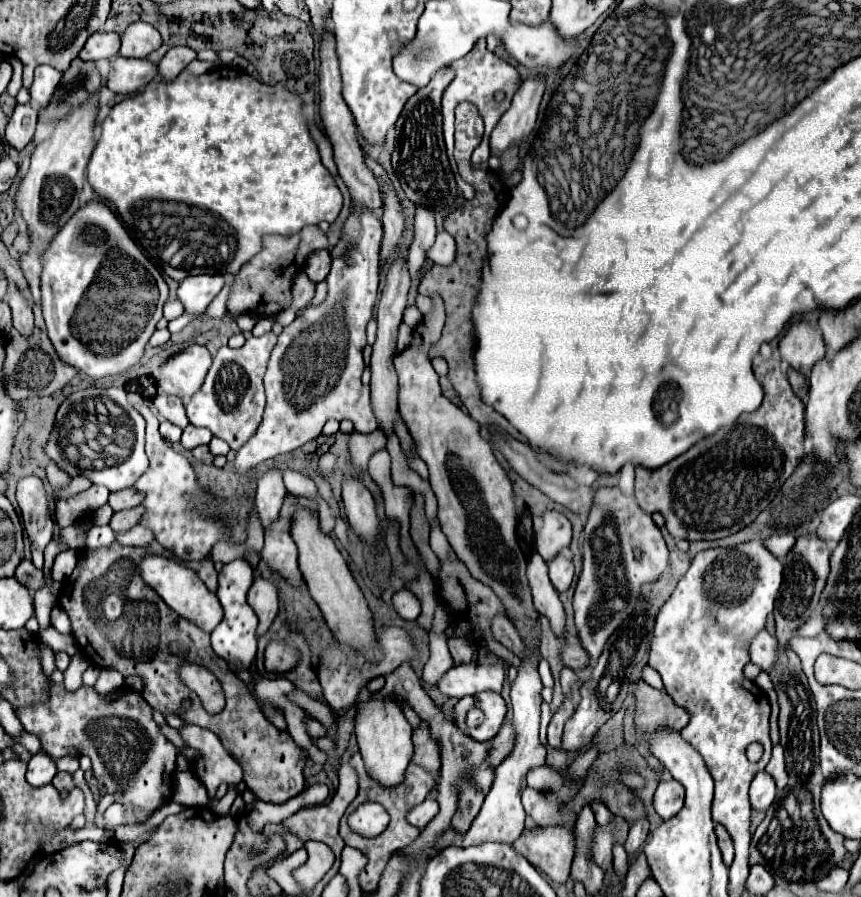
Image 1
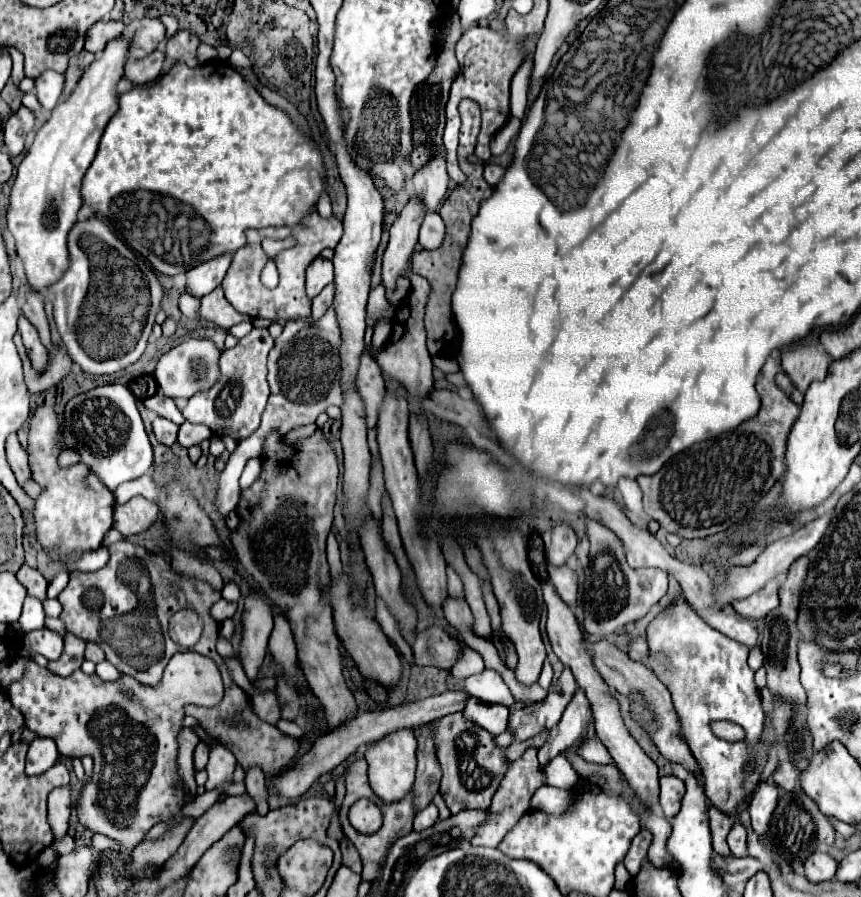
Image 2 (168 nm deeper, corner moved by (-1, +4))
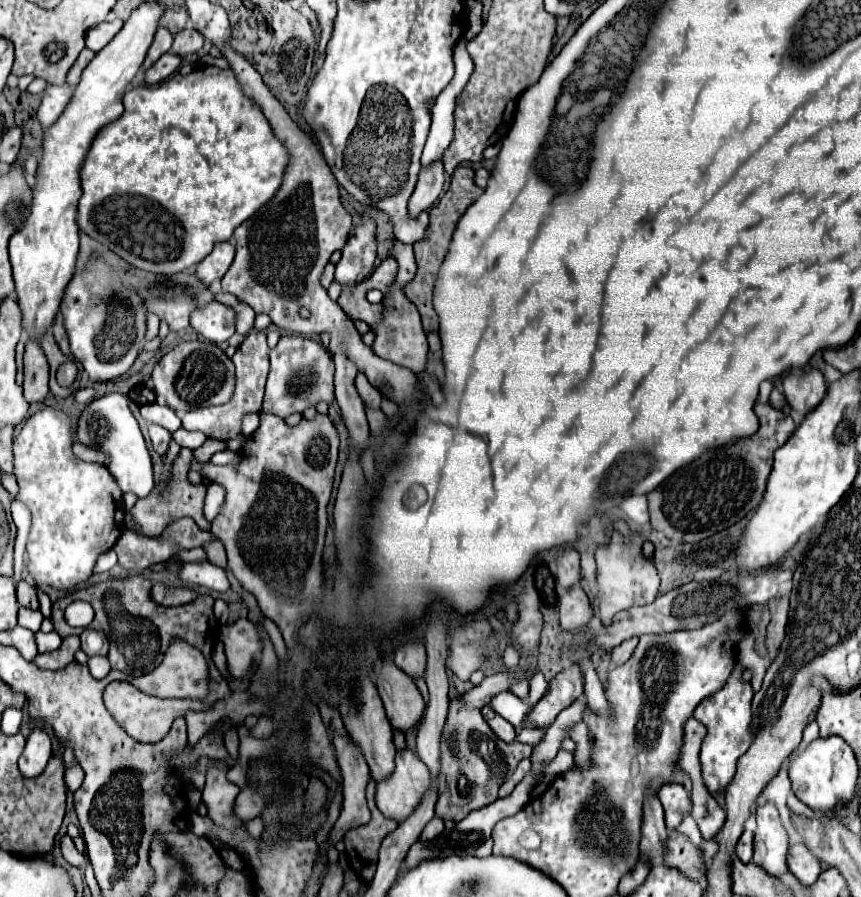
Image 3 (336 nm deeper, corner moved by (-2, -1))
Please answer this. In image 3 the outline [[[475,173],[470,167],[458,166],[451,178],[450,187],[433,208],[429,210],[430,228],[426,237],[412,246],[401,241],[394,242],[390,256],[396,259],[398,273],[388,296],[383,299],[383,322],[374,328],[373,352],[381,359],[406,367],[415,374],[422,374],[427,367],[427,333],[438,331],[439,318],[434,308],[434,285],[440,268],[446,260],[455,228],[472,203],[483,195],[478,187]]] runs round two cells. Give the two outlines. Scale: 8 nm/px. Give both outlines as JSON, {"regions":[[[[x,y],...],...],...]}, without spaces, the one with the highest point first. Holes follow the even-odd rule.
{"regions":[[[[458,166],[455,168],[451,178],[450,187],[444,193],[443,197],[433,208],[429,210],[430,228],[428,228],[426,237],[419,242],[414,243],[414,258],[416,260],[417,272],[410,284],[404,289],[406,297],[411,301],[419,310],[420,319],[424,332],[431,333],[438,331],[439,318],[438,313],[434,308],[434,285],[438,280],[440,268],[442,268],[443,261],[446,260],[450,243],[455,234],[455,228],[472,203],[483,195],[484,189],[478,187],[475,181],[475,173],[470,167]]],[[[396,240],[390,256],[396,259],[399,265],[398,273],[389,289],[388,296],[383,299],[383,322],[374,328],[375,341],[372,346],[373,352],[381,359],[406,367],[415,374],[422,374],[427,367],[427,353],[429,351],[427,336],[422,327],[419,310],[409,301],[404,293],[404,289],[414,279],[417,272],[413,246]]]]}

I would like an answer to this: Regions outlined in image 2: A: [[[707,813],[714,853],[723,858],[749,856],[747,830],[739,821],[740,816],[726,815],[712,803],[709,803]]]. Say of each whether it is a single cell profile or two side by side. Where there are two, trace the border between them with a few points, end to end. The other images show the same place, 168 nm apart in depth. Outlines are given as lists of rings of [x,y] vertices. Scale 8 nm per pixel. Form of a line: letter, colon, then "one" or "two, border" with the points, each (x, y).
A: two, border (739, 821), (730, 828), (726, 836), (726, 843), (732, 855)

